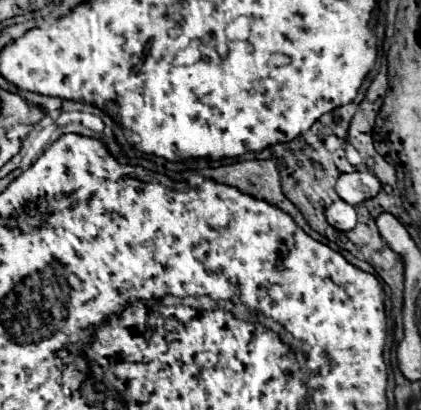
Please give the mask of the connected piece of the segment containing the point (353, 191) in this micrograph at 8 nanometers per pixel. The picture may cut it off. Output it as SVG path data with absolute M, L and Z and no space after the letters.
M355 170L349 174L341 174L335 186L335 192L351 206L357 206L363 200L377 196L379 190L381 190L381 182L369 170L363 172Z

